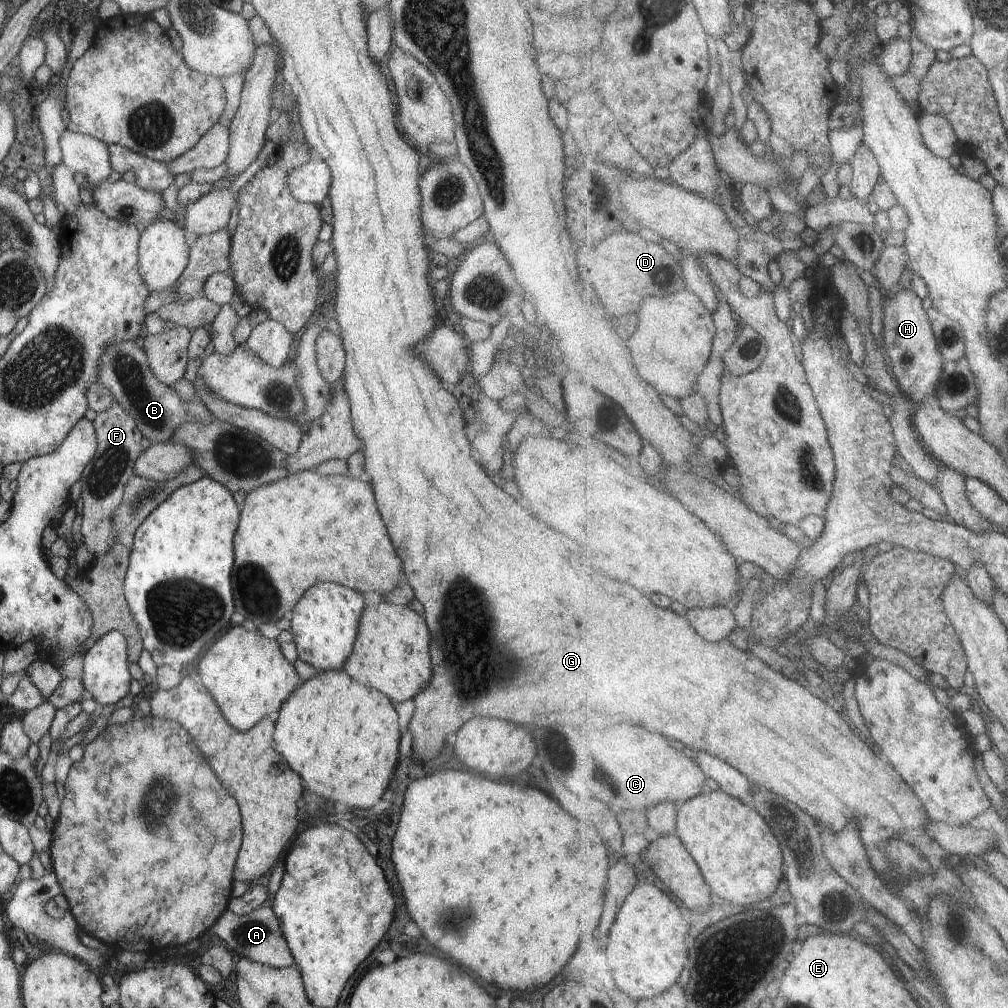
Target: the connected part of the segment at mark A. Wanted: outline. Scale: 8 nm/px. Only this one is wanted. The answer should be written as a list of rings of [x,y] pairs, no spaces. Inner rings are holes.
[[[269,906],[255,908],[245,915],[236,915],[226,909],[219,919],[207,930],[209,936],[225,942],[226,948],[239,954],[241,958],[249,958],[251,962],[269,966],[271,970],[283,970],[294,965],[291,952],[280,931],[280,924]]]

